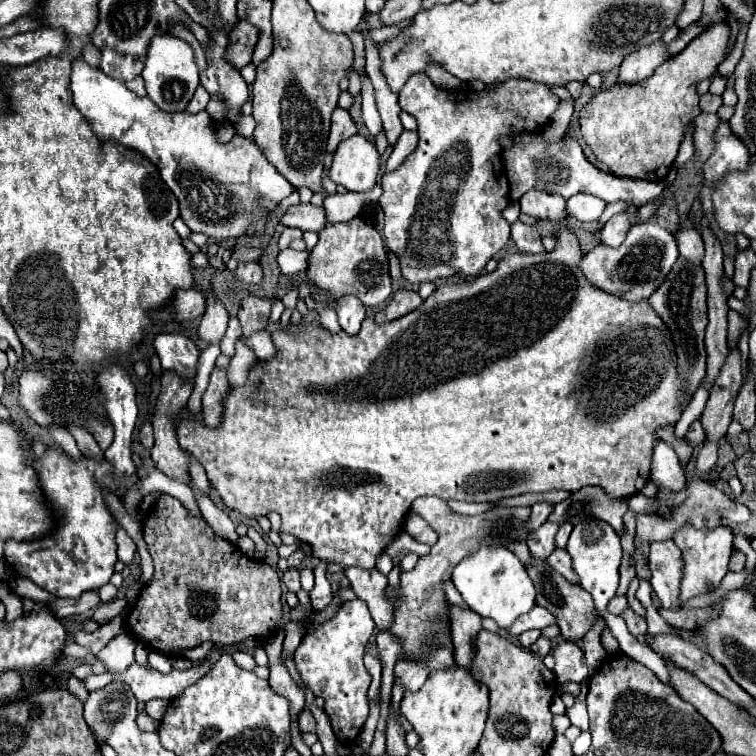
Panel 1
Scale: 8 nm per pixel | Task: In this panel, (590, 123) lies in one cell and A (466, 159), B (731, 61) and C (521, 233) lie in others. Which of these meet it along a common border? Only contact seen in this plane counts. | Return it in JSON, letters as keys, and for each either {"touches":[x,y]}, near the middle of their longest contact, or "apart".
{"A":"apart","B":{"touches":[719,64]},"C":"apart"}

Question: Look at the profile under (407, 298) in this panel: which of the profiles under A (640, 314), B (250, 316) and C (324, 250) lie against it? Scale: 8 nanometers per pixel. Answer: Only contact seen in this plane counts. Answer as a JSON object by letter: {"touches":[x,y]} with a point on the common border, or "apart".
{"A":{"touches":[398,317]},"B":"apart","C":{"touches":[387,300]}}

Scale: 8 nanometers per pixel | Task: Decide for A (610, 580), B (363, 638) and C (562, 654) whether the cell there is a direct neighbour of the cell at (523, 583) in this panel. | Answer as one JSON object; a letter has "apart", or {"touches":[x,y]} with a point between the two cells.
{"A":"apart","B":"apart","C":"apart"}

